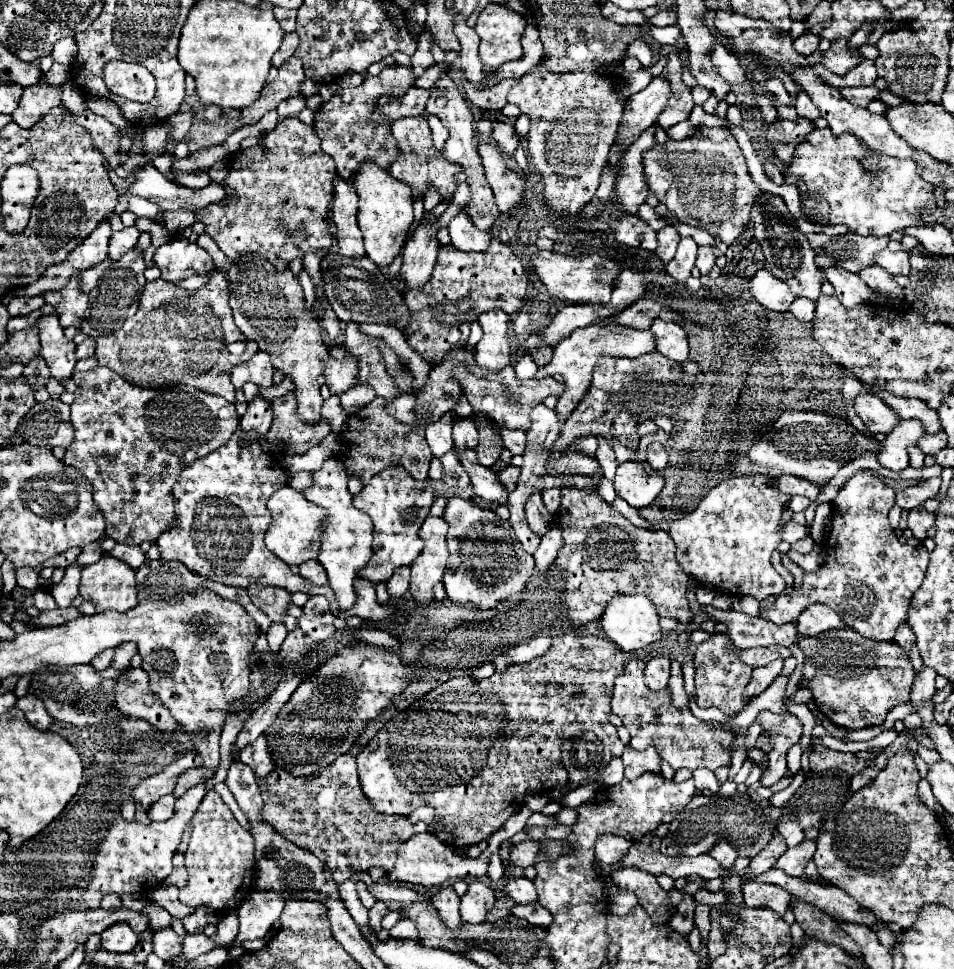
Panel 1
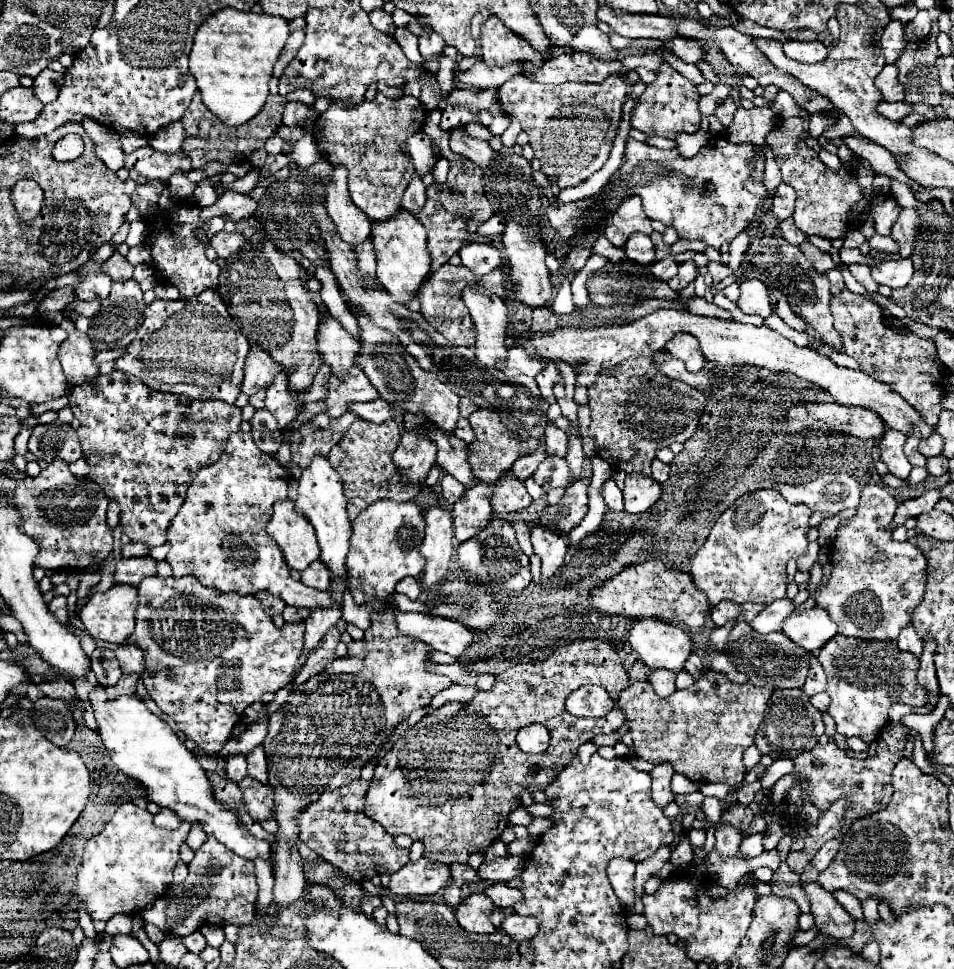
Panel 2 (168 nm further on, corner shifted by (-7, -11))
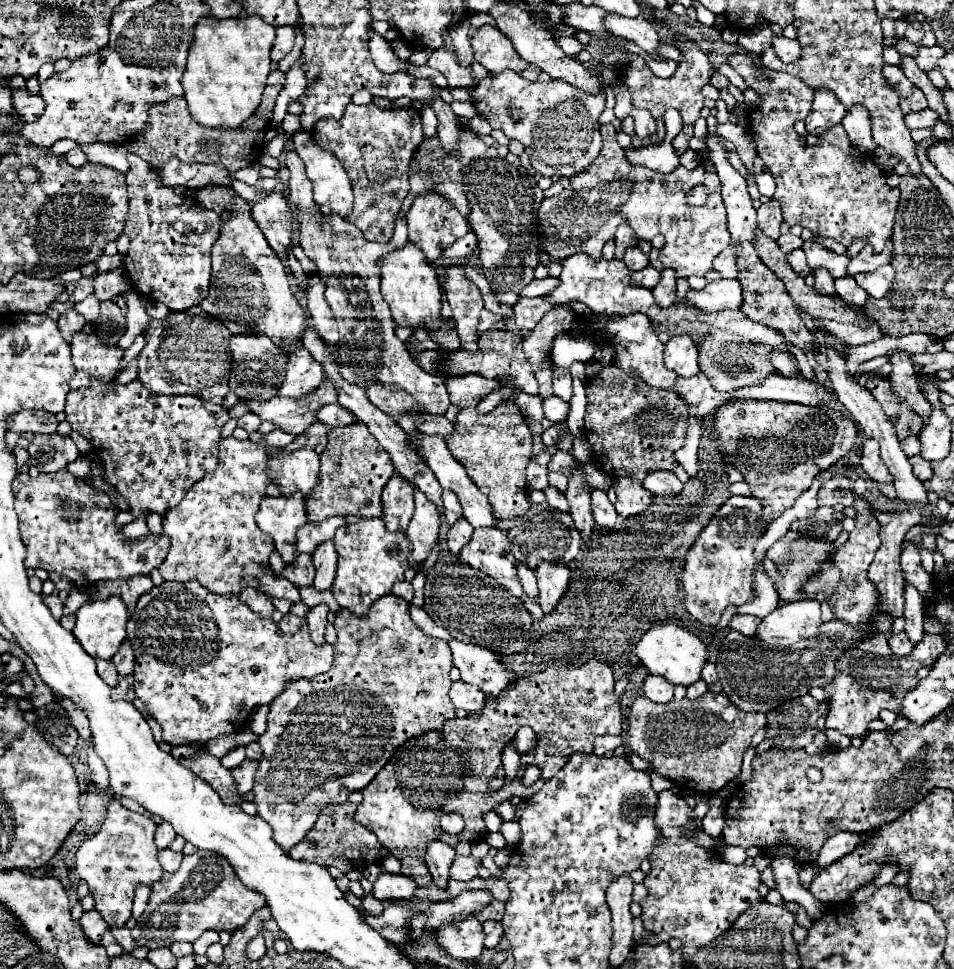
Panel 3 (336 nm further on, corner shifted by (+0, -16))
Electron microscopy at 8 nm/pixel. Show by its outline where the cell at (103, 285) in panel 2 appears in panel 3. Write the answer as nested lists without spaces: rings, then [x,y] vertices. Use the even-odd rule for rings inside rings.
[[[90,294],[86,300],[78,302],[78,304],[74,306],[74,310],[76,310],[78,314],[82,314],[82,316],[84,316],[84,320],[86,320],[88,324],[94,324],[94,322],[96,322],[96,318],[98,318],[100,300],[96,300],[96,296],[94,296],[94,294]]]

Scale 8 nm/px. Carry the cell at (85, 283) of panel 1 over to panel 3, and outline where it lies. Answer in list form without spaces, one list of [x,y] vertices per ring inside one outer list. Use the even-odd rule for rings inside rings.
[[[74,308],[64,312],[64,314],[60,314],[60,318],[58,318],[58,328],[60,328],[60,332],[62,332],[62,336],[64,336],[64,340],[68,344],[72,340],[72,336],[76,332],[80,332],[84,326],[86,326],[86,320]]]

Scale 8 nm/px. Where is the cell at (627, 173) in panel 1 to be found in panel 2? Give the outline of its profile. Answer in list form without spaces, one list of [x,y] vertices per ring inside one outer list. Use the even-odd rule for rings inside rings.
[[[629,195],[627,199],[623,199],[623,203],[619,203],[617,211],[613,213],[613,217],[607,223],[605,235],[609,237],[609,241],[615,247],[623,247],[623,243],[629,239],[631,233],[647,233],[651,235],[651,219],[645,215],[641,199],[637,195]]]

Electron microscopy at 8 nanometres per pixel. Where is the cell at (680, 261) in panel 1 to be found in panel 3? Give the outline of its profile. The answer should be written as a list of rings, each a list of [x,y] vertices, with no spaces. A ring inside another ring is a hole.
[[[670,268],[662,270],[662,278],[656,284],[656,288],[652,288],[652,294],[654,294],[656,304],[660,308],[672,306],[674,304],[674,298],[676,298],[676,272],[670,270]]]

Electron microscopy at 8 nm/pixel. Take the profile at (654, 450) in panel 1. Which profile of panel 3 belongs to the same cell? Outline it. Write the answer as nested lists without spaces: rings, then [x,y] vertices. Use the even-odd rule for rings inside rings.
[[[650,472],[644,480],[644,488],[650,490],[654,496],[664,496],[664,498],[672,498],[678,496],[684,488],[684,484],[676,478],[674,472]]]

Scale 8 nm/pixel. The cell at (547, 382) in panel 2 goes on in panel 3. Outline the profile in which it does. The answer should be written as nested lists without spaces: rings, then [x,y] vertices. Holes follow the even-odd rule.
[[[550,396],[548,400],[544,400],[544,414],[552,424],[558,424],[560,420],[568,418],[568,404],[558,396]]]

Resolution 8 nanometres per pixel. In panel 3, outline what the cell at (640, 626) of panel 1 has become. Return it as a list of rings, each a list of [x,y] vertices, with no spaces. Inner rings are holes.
[[[670,624],[650,628],[642,636],[640,646],[636,646],[636,654],[638,654],[640,662],[648,668],[650,674],[664,676],[672,684],[682,684],[682,686],[690,686],[694,682],[698,682],[702,668],[708,662],[708,652],[706,652],[706,646],[702,644],[702,640],[696,638],[694,634],[690,634],[688,630],[684,630],[680,626],[670,626]]]

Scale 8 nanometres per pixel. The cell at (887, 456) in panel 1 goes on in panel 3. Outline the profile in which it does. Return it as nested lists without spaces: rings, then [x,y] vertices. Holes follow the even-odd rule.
[[[866,440],[866,442],[864,442],[860,466],[864,468],[864,472],[868,474],[870,480],[874,480],[874,482],[886,482],[886,484],[892,482],[892,476],[890,476],[888,468],[886,468],[884,462],[880,460],[878,442],[876,442],[876,440]]]

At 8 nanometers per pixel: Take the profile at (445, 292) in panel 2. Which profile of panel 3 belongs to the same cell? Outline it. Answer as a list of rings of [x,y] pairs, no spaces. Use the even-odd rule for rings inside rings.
[[[442,320],[440,330],[434,330],[434,332],[430,332],[430,334],[432,334],[434,342],[438,342],[444,350],[456,350],[456,348],[460,348],[458,332],[448,326],[448,320]]]

